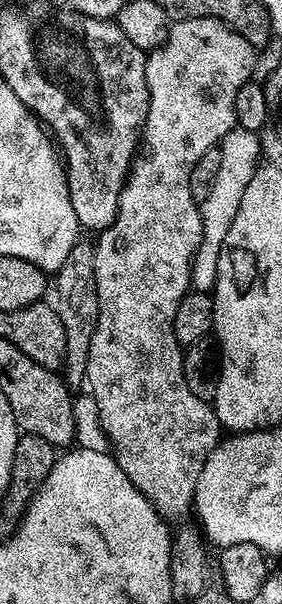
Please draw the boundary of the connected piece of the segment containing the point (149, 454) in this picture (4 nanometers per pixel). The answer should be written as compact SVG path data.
M180 19L171 22L170 32L166 39L156 50L146 56L146 88L148 89L148 111L146 120L142 123L141 142L146 147L146 155L139 154L135 158L126 184L122 186L118 212L112 221L97 236L94 243L94 260L96 261L96 293L98 294L98 316L96 317L96 329L92 333L92 341L88 349L88 365L86 366L85 382L88 384L88 394L96 401L96 409L100 409L100 425L110 442L110 451L114 460L124 469L128 481L148 497L148 501L162 514L167 521L175 521L181 515L190 515L194 506L194 494L198 488L198 482L204 469L204 461L218 448L220 436L224 428L219 425L218 418L213 406L208 405L207 400L196 397L192 389L188 389L188 381L184 381L184 369L182 368L182 356L184 348L176 341L176 333L172 329L172 321L176 321L176 309L180 309L180 301L191 290L190 270L193 267L194 255L201 243L201 213L199 203L192 197L190 178L192 177L192 165L208 153L208 149L218 147L222 138L232 130L236 124L234 119L234 106L236 105L236 93L240 93L240 85L251 82L254 75L254 55L256 48L251 45L240 33L236 33L227 23L221 23L218 19Z

